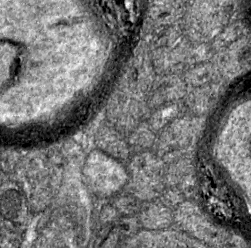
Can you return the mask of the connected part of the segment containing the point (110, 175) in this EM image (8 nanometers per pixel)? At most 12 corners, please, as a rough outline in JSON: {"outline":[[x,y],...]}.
{"outline":[[98,148],[82,174],[96,199],[111,199],[129,179],[125,162]]}

